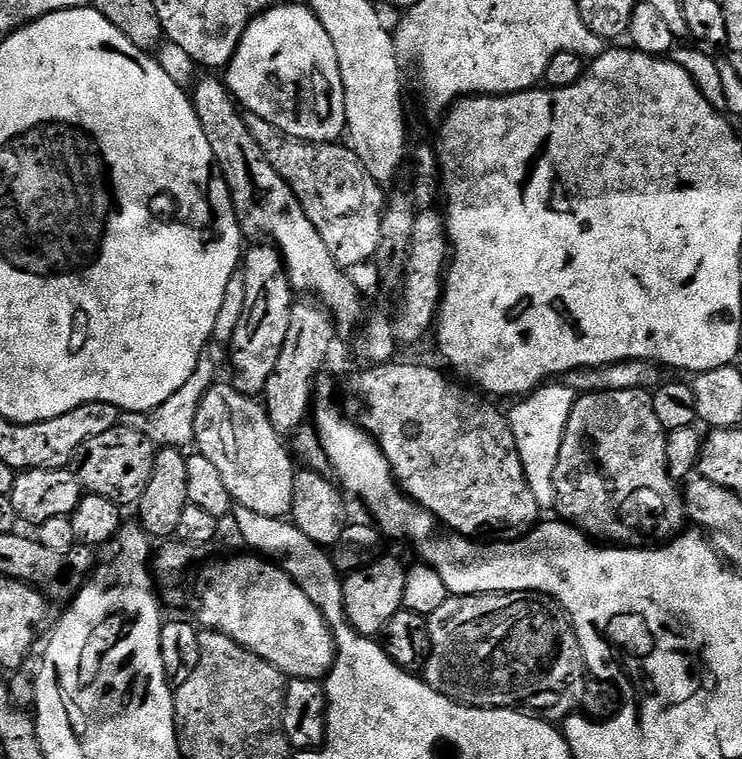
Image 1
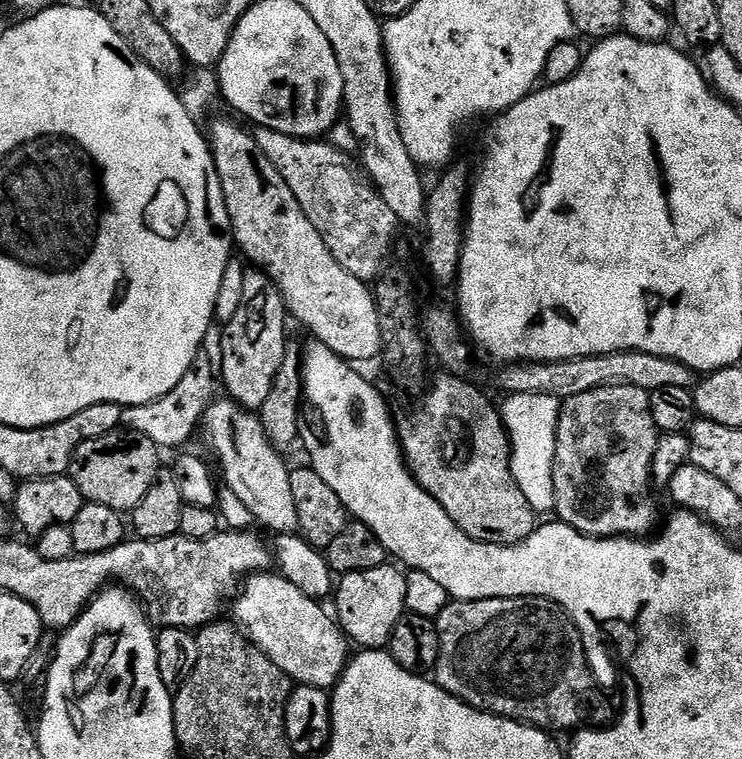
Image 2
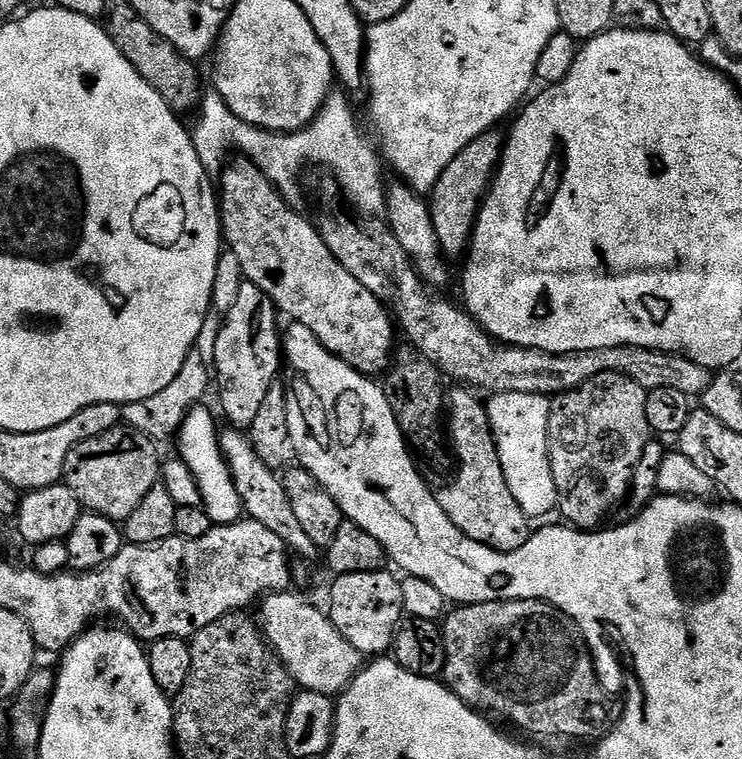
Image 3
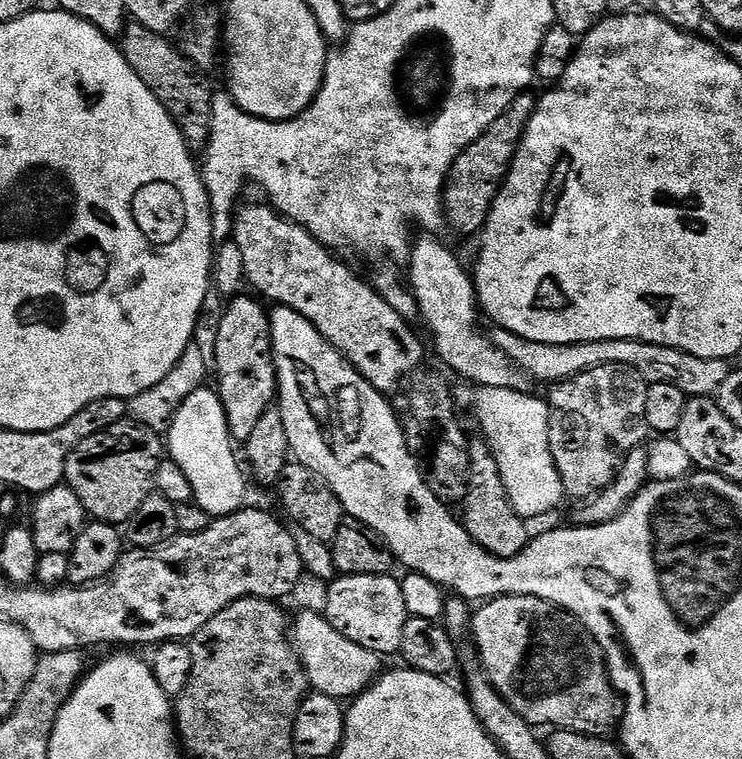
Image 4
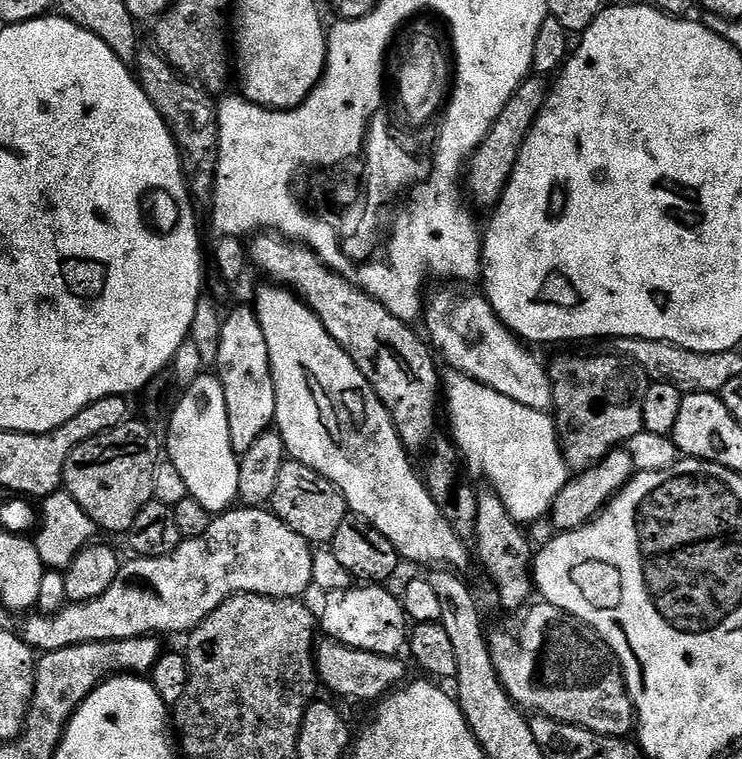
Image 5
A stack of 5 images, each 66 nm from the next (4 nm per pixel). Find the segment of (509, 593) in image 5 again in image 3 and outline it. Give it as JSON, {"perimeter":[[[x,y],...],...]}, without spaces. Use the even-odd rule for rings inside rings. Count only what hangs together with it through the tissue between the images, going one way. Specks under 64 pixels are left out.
{"perimeter":[[[456,386],[453,389],[446,396],[446,432],[450,437],[451,451],[455,459],[456,456],[460,459],[461,468],[444,489],[439,489],[440,505],[454,526],[458,526],[458,530],[470,538],[497,548],[499,552],[513,552],[528,540],[530,517],[522,510],[522,506],[518,506],[510,486],[506,486],[485,401],[480,401],[476,397],[479,395],[467,387]]]}

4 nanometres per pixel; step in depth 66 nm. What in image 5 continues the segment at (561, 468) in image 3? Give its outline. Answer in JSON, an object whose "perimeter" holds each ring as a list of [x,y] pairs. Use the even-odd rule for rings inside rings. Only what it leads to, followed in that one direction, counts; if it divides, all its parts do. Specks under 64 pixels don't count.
{"perimeter":[[[611,355],[560,356],[550,364],[556,434],[569,469],[593,468],[609,452],[644,431],[642,398],[646,398],[650,377],[636,364]]]}

